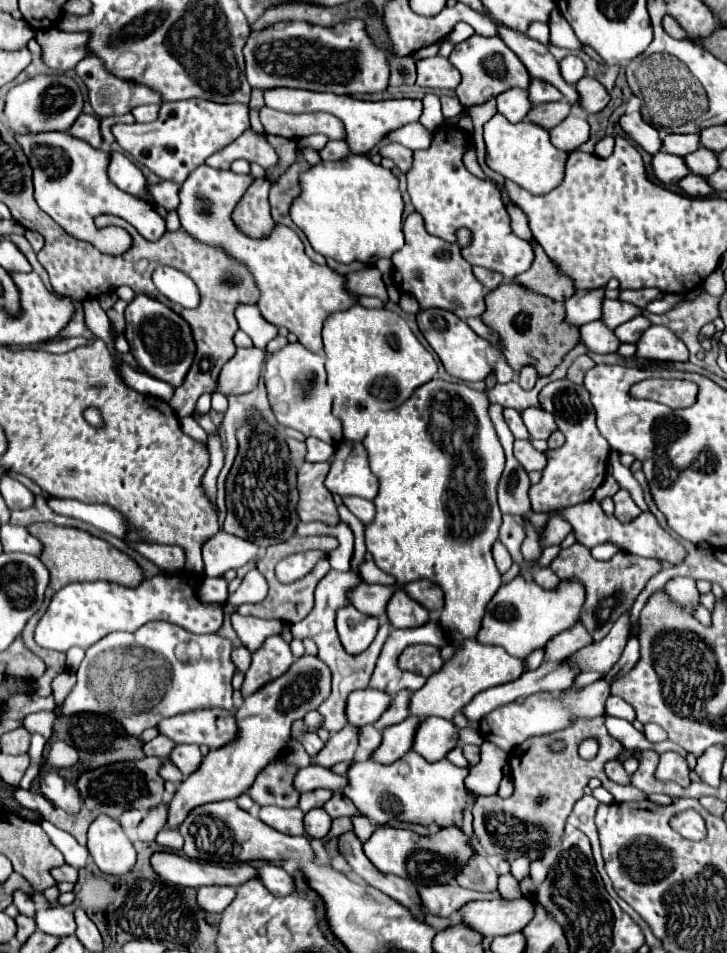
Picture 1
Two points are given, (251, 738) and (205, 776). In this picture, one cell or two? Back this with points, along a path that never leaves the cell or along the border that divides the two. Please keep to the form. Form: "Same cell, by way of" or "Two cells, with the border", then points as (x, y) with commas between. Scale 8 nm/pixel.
Same cell, by way of (223, 777)

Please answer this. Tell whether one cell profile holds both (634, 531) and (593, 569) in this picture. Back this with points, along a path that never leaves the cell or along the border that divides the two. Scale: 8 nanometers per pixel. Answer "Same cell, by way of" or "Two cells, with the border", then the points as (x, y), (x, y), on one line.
Two cells, with the border (621, 550), (623, 552), (639, 555), (640, 557), (659, 559), (665, 566)

